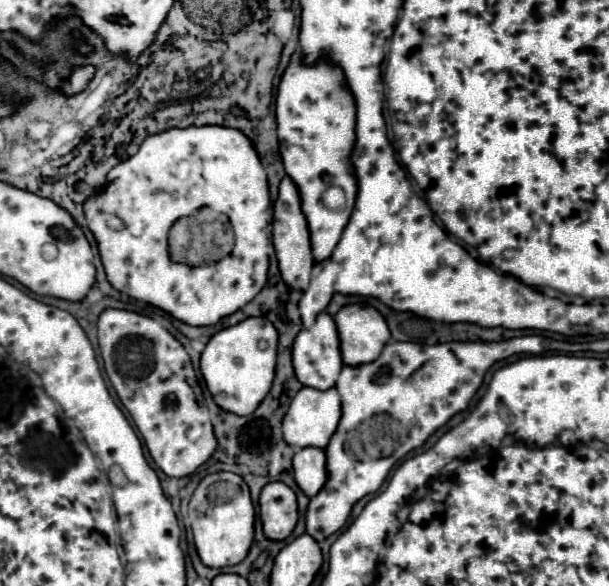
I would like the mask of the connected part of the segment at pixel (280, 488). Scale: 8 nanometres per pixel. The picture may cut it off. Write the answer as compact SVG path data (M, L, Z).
M268 482L260 494L260 516L270 540L286 540L298 522L298 500L284 482Z

